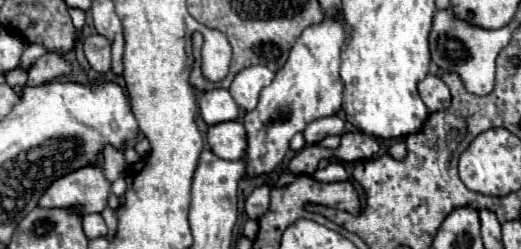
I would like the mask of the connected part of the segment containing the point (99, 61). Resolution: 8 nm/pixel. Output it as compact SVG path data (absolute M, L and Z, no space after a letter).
M99 33L87 37L85 41L85 57L93 71L105 75L111 67L111 41L101 37Z

